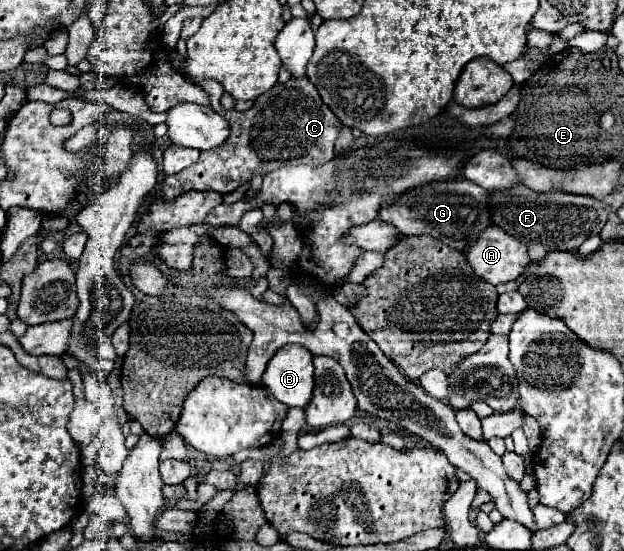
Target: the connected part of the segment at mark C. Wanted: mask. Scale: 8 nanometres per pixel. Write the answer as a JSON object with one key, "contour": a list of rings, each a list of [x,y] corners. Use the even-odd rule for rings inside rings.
{"contour":[[[202,79],[200,85],[210,95],[210,107],[216,109],[216,113],[220,113],[226,121],[234,121],[230,127],[230,137],[220,147],[200,153],[200,159],[192,167],[180,171],[178,175],[166,177],[160,183],[160,201],[172,201],[188,189],[216,189],[218,193],[226,195],[250,183],[254,175],[266,175],[278,169],[278,165],[306,163],[322,167],[332,161],[334,143],[344,125],[332,113],[332,109],[324,105],[316,87],[308,79],[290,79],[284,85],[276,83],[268,93],[258,97],[248,111],[226,111],[220,105],[220,83],[212,79]]]}

